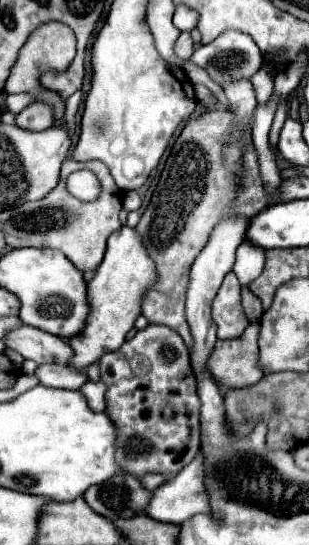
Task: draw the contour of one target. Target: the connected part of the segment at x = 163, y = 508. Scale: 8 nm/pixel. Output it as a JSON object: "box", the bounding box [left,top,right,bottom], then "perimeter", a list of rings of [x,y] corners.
{"box":[144,453,210,525],"perimeter":[[[198,453],[176,477],[160,485],[144,513],[166,517],[164,521],[170,517],[170,523],[176,525],[198,513],[210,513],[208,491],[204,487],[204,455]]]}

